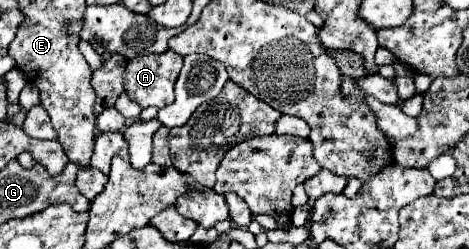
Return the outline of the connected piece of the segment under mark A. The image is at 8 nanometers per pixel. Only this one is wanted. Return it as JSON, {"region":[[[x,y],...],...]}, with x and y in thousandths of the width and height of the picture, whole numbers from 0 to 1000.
{"region":[[[369,201],[348,217],[309,217],[271,241],[267,265],[267,369],[279,402],[313,426],[348,434],[369,418],[369,337],[386,289],[390,233]]]}

